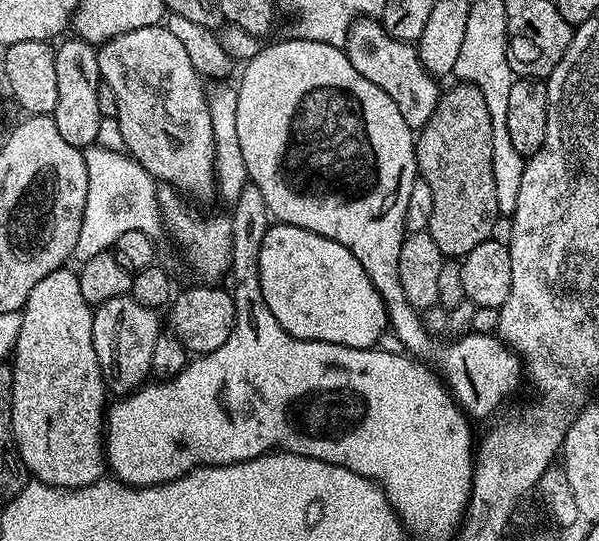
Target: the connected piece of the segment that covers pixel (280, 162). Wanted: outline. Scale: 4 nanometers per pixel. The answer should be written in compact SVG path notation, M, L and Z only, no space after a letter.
M291 36L291 38L284 39L283 42L274 42L271 46L264 47L263 50L261 47L243 66L246 67L242 70L242 79L236 82L238 92L236 133L240 139L240 148L244 151L244 164L248 164L250 182L256 188L260 188L260 196L264 196L264 204L268 204L271 219L277 220L283 226L295 226L304 228L308 232L316 232L320 236L324 236L328 240L336 240L336 244L348 248L348 252L352 252L352 256L356 256L356 260L360 260L360 268L364 268L364 272L368 276L368 280L372 280L376 292L380 292L386 305L386 320L389 329L392 334L394 330L399 344L403 346L399 347L411 355L426 356L422 354L429 352L432 335L424 328L421 313L415 310L412 304L408 304L408 296L404 296L404 288L400 284L400 244L407 235L404 212L408 212L408 196L412 192L414 179L419 177L418 161L414 155L415 131L411 130L408 124L404 124L404 116L400 116L400 108L396 108L396 104L392 104L392 100L388 96L384 96L384 92L380 92L380 88L376 88L376 84L372 84L372 80L364 80L364 76L360 76L360 72L356 72L356 68L352 68L352 60L348 60L346 51L341 46Z

